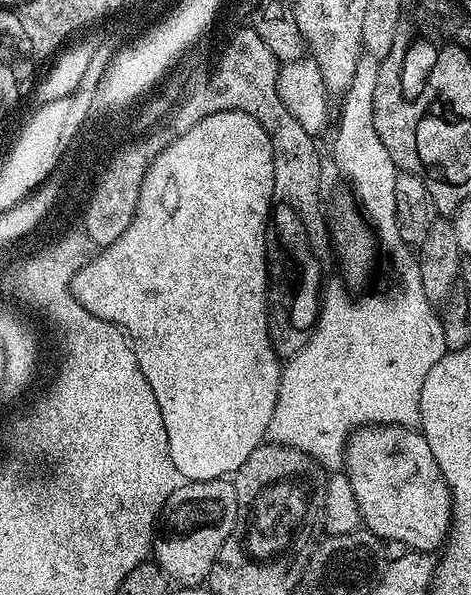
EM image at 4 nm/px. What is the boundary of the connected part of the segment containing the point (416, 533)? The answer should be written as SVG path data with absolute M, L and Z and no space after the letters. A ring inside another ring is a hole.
M375 424L370 427L360 427L353 433L352 438L347 447L344 448L344 471L348 476L351 488L354 489L354 497L358 500L358 509L360 510L360 518L363 526L371 531L378 538L396 543L405 543L405 548L414 551L435 552L437 549L445 546L448 532L452 530L452 494L448 488L448 483L442 477L442 469L438 465L438 461L434 461L434 453L430 453L430 445L426 445L426 437L419 430L410 427L399 427L398 425L382 425Z

